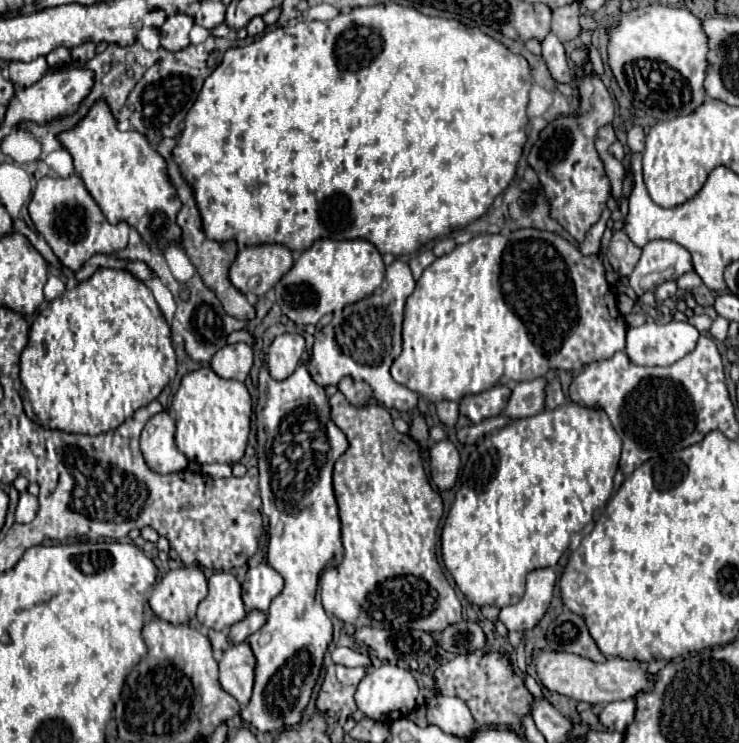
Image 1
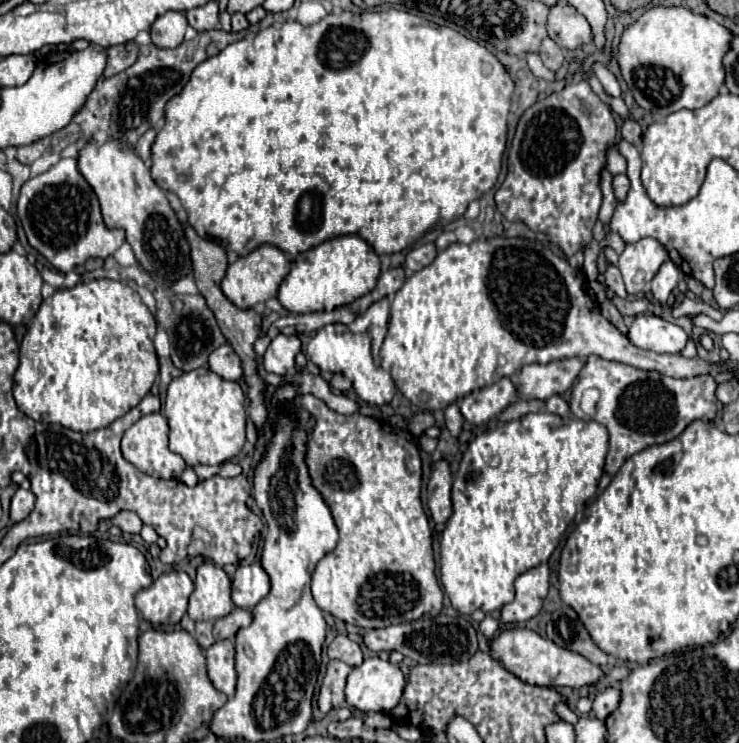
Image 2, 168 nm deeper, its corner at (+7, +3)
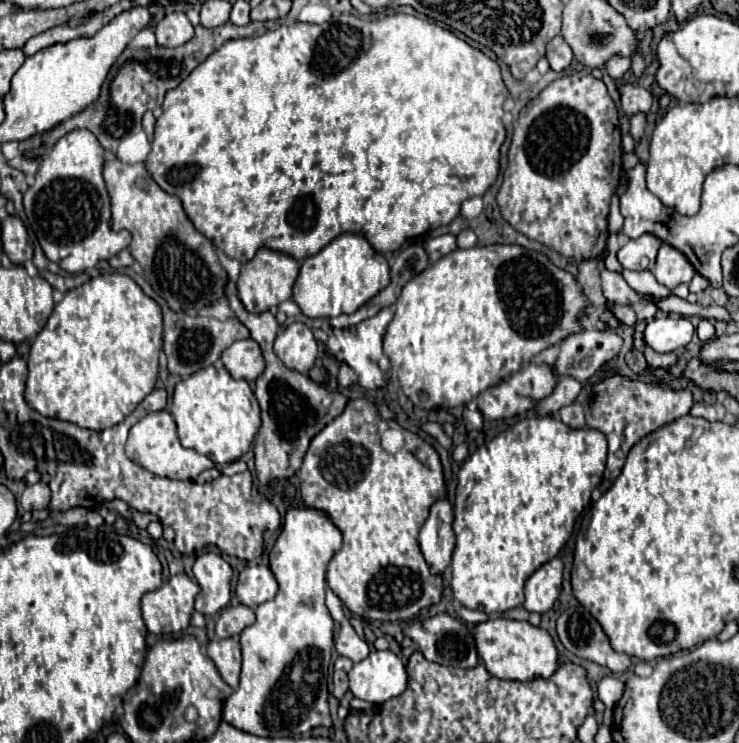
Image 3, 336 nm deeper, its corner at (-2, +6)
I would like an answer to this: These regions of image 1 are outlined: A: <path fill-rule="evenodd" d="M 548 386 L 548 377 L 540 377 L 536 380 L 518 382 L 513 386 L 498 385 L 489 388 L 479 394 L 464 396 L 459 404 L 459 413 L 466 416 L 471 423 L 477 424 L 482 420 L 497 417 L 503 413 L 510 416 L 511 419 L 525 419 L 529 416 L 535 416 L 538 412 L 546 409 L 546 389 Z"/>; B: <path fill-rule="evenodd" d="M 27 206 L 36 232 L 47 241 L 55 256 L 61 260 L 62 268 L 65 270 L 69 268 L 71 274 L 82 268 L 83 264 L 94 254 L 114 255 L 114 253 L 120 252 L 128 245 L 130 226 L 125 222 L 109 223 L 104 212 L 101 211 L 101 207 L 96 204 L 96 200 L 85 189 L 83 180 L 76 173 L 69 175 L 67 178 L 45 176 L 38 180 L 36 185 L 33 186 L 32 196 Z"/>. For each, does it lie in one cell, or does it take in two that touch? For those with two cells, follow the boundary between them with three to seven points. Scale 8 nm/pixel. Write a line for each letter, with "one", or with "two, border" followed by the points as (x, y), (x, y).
A: two, border (511, 386), (511, 395), (506, 401), (503, 412)
B: one

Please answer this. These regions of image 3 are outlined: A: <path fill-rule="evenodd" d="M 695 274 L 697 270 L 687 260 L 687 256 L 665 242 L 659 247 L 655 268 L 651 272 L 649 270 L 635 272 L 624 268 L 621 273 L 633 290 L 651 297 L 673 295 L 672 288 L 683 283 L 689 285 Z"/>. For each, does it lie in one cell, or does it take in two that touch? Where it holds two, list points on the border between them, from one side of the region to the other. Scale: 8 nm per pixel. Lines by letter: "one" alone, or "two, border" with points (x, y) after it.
A: two, border (652, 271), (651, 273), (655, 279), (670, 289)

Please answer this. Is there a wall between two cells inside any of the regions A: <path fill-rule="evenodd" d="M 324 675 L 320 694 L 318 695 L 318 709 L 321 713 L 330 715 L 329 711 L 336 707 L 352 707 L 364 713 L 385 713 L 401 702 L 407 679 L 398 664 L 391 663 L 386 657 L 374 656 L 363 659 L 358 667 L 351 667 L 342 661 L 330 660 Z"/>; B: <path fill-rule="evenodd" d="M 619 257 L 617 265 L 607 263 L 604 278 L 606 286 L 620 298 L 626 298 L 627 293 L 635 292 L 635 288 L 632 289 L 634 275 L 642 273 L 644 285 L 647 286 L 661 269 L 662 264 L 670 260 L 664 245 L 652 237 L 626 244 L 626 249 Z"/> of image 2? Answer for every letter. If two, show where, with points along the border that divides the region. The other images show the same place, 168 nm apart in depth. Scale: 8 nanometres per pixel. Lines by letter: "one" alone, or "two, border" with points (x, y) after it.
A: two, border (353, 668), (347, 674), (344, 688), (346, 706)
B: two, border (617, 264), (621, 272), (624, 289), (627, 292)

